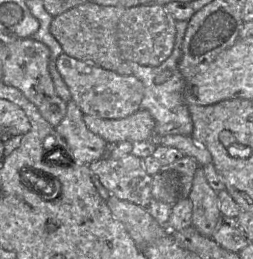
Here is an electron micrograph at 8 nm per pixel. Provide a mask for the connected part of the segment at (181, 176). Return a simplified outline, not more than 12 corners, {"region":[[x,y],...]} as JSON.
{"region":[[188,156],[152,176],[153,200],[187,199],[198,162]]}

